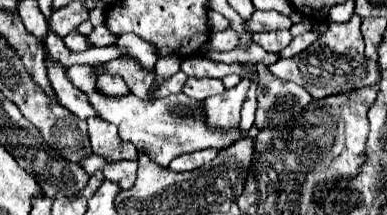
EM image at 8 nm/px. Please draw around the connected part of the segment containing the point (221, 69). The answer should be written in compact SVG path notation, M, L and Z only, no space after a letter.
M201 55L185 57L183 63L181 63L181 71L185 71L189 77L217 77L217 79L223 79L229 73L237 73L241 77L253 79L253 75L247 73L247 71L243 71L239 63L237 65L215 63L215 61L209 61L207 57L201 57Z

